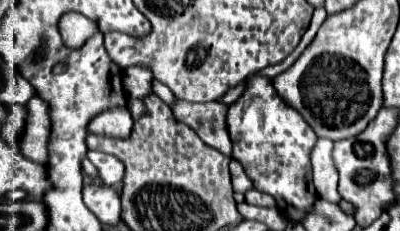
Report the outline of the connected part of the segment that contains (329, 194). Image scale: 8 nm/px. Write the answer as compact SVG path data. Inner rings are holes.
M317 139L315 149L311 151L311 167L313 167L313 185L317 193L321 193L321 199L337 203L341 199L337 191L337 169L331 159L333 141L329 139Z

